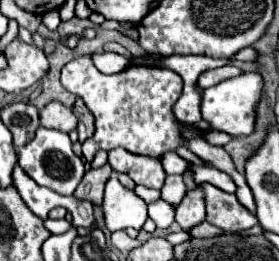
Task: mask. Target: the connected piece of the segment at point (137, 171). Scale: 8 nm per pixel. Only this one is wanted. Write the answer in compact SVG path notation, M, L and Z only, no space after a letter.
M113 149L109 151L109 165L113 167L113 171L129 175L135 183L141 183L153 189L163 187L165 171L159 159L149 159L143 155L129 155L127 151Z

